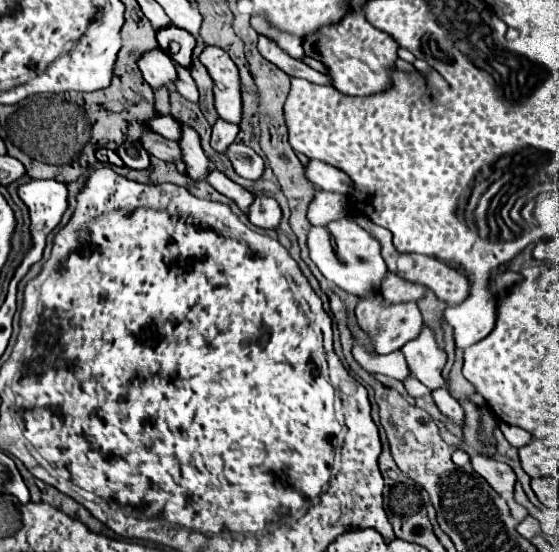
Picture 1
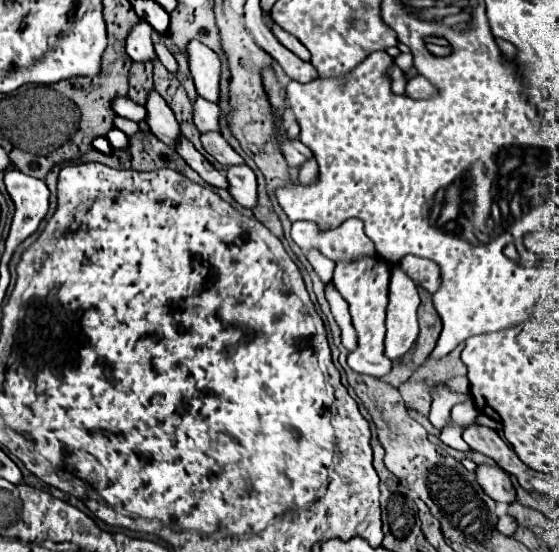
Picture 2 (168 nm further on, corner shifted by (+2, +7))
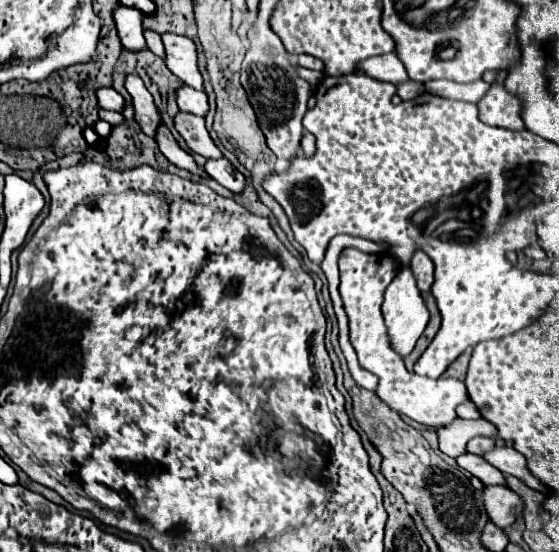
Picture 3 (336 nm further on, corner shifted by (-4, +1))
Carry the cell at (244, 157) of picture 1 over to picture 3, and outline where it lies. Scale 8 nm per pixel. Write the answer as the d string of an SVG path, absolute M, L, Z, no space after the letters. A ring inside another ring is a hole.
M180 111L176 115L176 129L178 129L178 133L184 137L184 141L188 143L188 147L194 153L204 155L206 159L220 159L220 157L224 157L222 151L212 141L202 117L196 117L196 115Z

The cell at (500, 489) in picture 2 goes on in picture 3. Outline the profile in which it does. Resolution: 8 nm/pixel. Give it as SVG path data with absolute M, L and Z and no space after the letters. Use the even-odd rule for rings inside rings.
M506 485L484 487L484 503L488 509L490 521L494 521L502 529L512 525L516 517L522 515L524 511L524 499Z

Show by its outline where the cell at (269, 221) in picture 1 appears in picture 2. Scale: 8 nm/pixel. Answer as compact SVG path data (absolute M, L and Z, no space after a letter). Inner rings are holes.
M248 165L224 167L228 179L228 193L242 207L256 207L256 175Z

